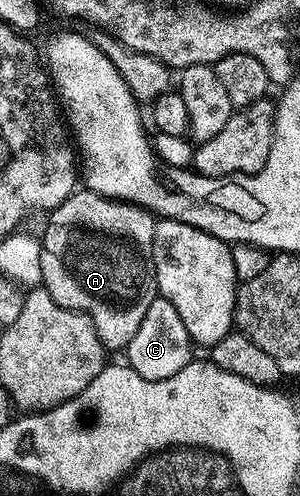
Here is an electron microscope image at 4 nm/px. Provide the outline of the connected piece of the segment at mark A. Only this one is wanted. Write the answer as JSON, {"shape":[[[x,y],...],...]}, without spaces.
{"shape":[[[76,190],[53,212],[46,229],[40,232],[40,270],[42,284],[60,306],[89,312],[98,337],[107,349],[124,350],[132,342],[132,334],[140,328],[148,306],[158,296],[154,273],[155,213],[126,199],[110,199],[87,190]]]}

